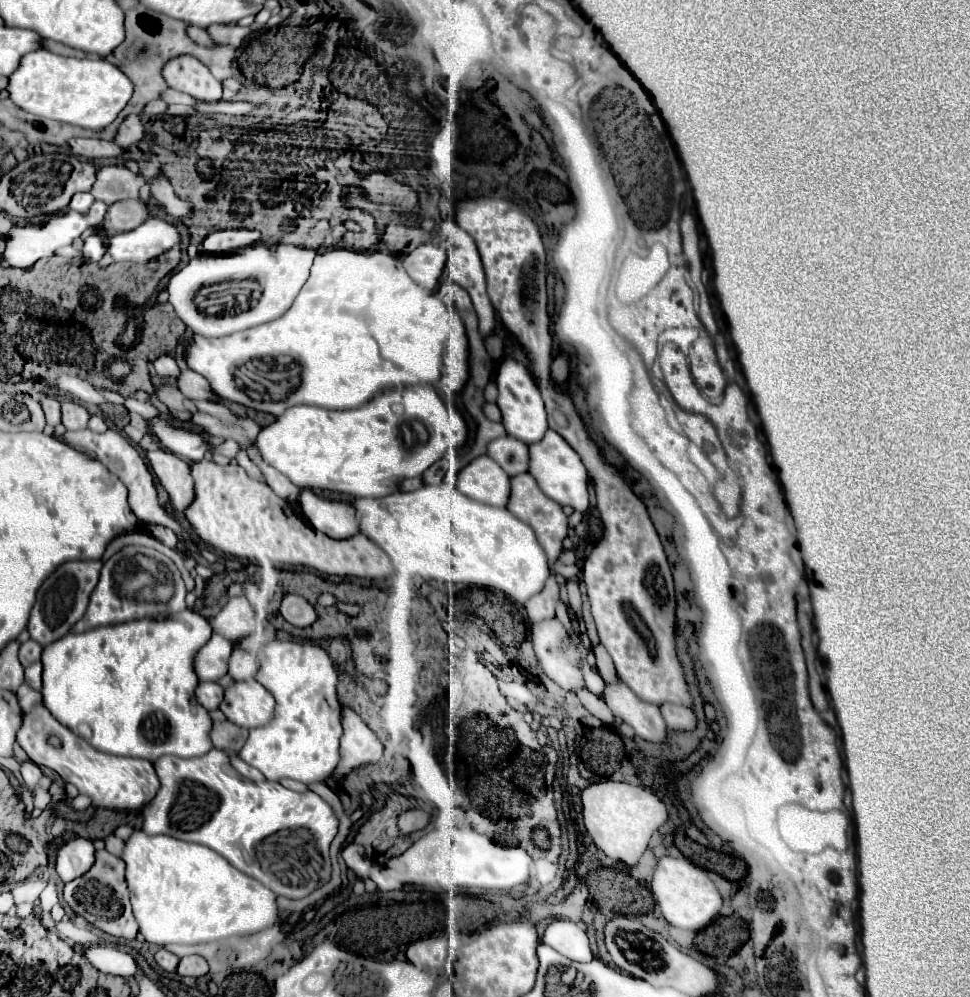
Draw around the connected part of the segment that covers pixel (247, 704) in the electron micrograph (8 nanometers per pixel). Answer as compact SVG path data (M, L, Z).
M257 681L235 683L225 689L225 701L221 703L221 711L227 715L231 723L253 729L263 727L273 719L275 699L261 687Z

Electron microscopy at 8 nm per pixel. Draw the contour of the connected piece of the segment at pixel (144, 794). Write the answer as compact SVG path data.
M37 705L31 713L25 713L23 727L17 733L17 743L27 751L31 761L57 771L65 781L73 783L79 793L89 795L93 807L139 811L157 795L157 789L161 787L149 761L97 751L85 743L83 737L61 725L43 705Z

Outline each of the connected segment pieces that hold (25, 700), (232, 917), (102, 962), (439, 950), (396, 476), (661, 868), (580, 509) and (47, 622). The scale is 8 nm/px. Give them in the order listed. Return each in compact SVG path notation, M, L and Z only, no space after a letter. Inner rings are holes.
M23 683L17 691L17 699L23 711L31 711L37 703L43 701L43 693L41 691L33 691L33 687L29 687L29 683Z
M135 831L125 843L127 885L139 933L157 945L247 937L279 923L277 895L205 845Z
M93 947L93 949L85 951L85 957L93 963L93 967L97 967L103 973L113 973L113 975L121 975L121 977L131 977L135 973L133 957L123 951L117 951L117 949Z
M429 937L413 943L407 949L407 959L421 969L441 969L447 963L445 937Z
M417 385L385 391L363 407L349 411L329 411L313 405L291 407L275 423L261 429L255 445L269 465L301 489L319 487L353 497L383 497L395 493L403 479L419 477L443 457L451 443L457 443L461 437L467 437L467 425L459 425L455 433L449 425L449 411L443 397L433 387Z
M661 857L653 881L651 881L651 893L653 899L661 911L661 915L679 929L689 929L689 931L703 931L713 919L719 917L719 911L723 907L721 893L717 891L715 883L709 879L707 871L693 865L685 857Z
M547 429L545 436L539 443L529 445L529 455L531 455L529 473L537 479L541 491L545 495L549 495L553 501L557 501L561 505L569 505L569 507L576 511L576 518L568 518L567 532L570 532L570 538L577 551L579 539L575 528L581 522L583 513L589 509L589 491L587 491L587 473L585 473L585 467L583 467L579 455L553 429Z
M73 561L73 563L63 563L37 591L37 601L31 611L29 619L29 637L37 641L41 647L47 647L49 643L55 643L69 635L71 627L85 615L89 597L99 581L99 571L101 571L101 561Z

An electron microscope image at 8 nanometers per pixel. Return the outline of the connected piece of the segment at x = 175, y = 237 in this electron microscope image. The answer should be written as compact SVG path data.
M149 217L139 227L109 237L107 253L113 261L147 263L179 243L181 235L175 225L159 217Z

